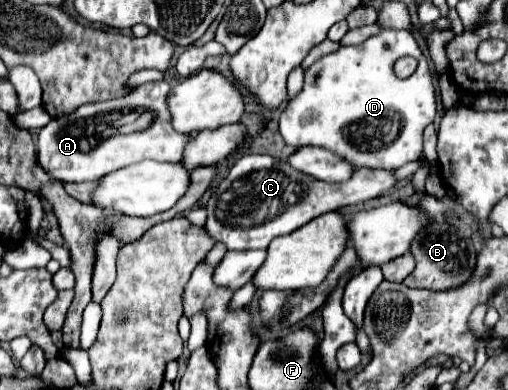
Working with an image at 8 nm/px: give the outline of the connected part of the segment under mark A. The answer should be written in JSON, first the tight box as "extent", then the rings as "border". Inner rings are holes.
{"extent":[37,82,191,182],"border":[[[147,82],[135,88],[131,94],[119,100],[105,100],[97,104],[83,104],[75,112],[53,118],[45,128],[41,128],[37,138],[37,162],[39,166],[59,182],[93,182],[101,176],[137,164],[141,160],[157,160],[157,162],[179,162],[183,158],[183,146],[191,136],[179,134],[171,126],[171,116],[167,110],[167,82]],[[121,110],[149,110],[153,112],[153,122],[143,132],[133,134],[113,134],[109,138],[103,136],[107,120],[111,114]]]}

